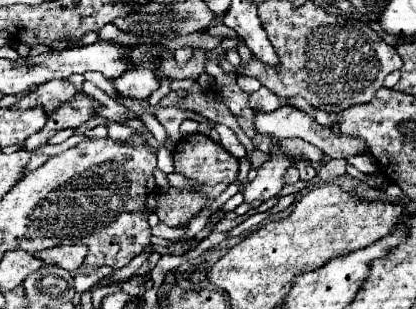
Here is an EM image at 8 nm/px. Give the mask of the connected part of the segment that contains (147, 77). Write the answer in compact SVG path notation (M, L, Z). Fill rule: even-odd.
M142 61L138 63L134 69L130 69L126 75L122 75L122 79L116 79L114 85L116 89L132 99L148 99L150 93L154 89L158 89L160 81L154 75L154 67L150 65L150 61Z

